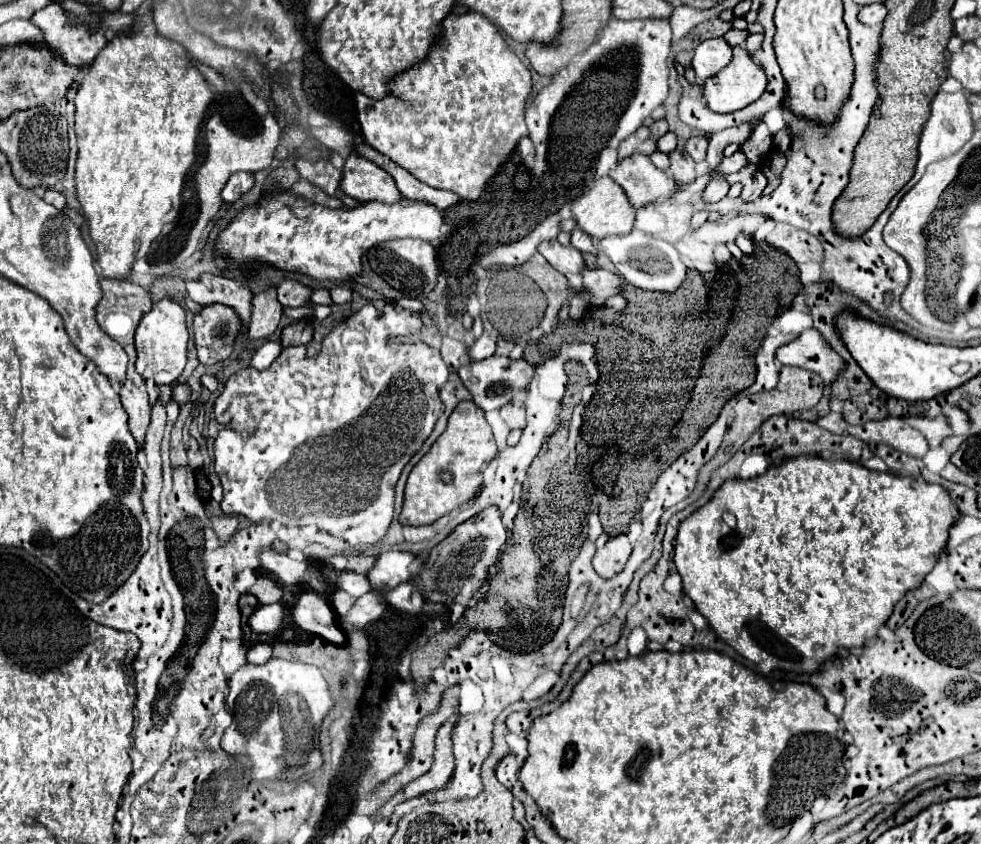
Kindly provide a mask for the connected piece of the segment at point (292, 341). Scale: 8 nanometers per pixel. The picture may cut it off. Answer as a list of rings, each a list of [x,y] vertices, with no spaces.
[[[307,320],[299,322],[299,324],[291,324],[283,330],[281,334],[281,346],[283,348],[289,348],[289,346],[301,346],[301,344],[307,344],[313,336],[313,328]]]

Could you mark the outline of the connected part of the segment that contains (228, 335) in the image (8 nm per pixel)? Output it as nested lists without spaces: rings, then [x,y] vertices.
[[[205,306],[193,322],[193,336],[199,362],[205,366],[213,366],[231,358],[237,334],[239,318],[227,306]]]

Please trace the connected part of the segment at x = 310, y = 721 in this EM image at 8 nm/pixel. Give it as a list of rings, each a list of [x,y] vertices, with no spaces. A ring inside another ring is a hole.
[[[271,658],[261,666],[245,664],[229,678],[227,708],[233,716],[233,724],[225,730],[221,746],[229,754],[247,754],[253,762],[251,776],[255,780],[273,780],[273,778],[295,780],[321,766],[317,726],[325,718],[325,714],[333,708],[333,700],[329,696],[327,682],[321,676],[319,668],[285,658]]]

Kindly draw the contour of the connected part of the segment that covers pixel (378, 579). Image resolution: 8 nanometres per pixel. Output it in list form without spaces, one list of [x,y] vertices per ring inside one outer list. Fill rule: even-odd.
[[[389,550],[383,552],[377,558],[377,564],[367,574],[373,590],[385,592],[391,590],[403,582],[409,582],[413,578],[409,566],[415,560],[413,552],[401,552],[401,550]]]

